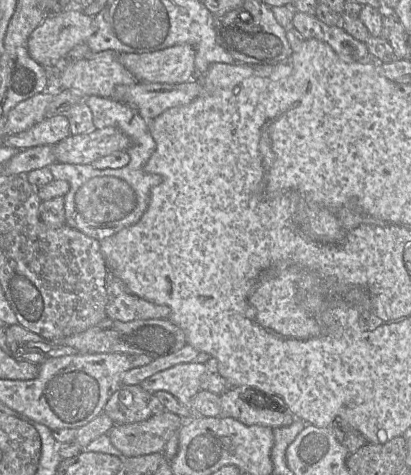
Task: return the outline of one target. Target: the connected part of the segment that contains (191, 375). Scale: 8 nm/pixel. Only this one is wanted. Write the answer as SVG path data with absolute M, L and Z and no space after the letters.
M182 363L160 371L142 381L139 385L149 393L166 391L184 406L201 390L201 377L206 372L204 363Z

